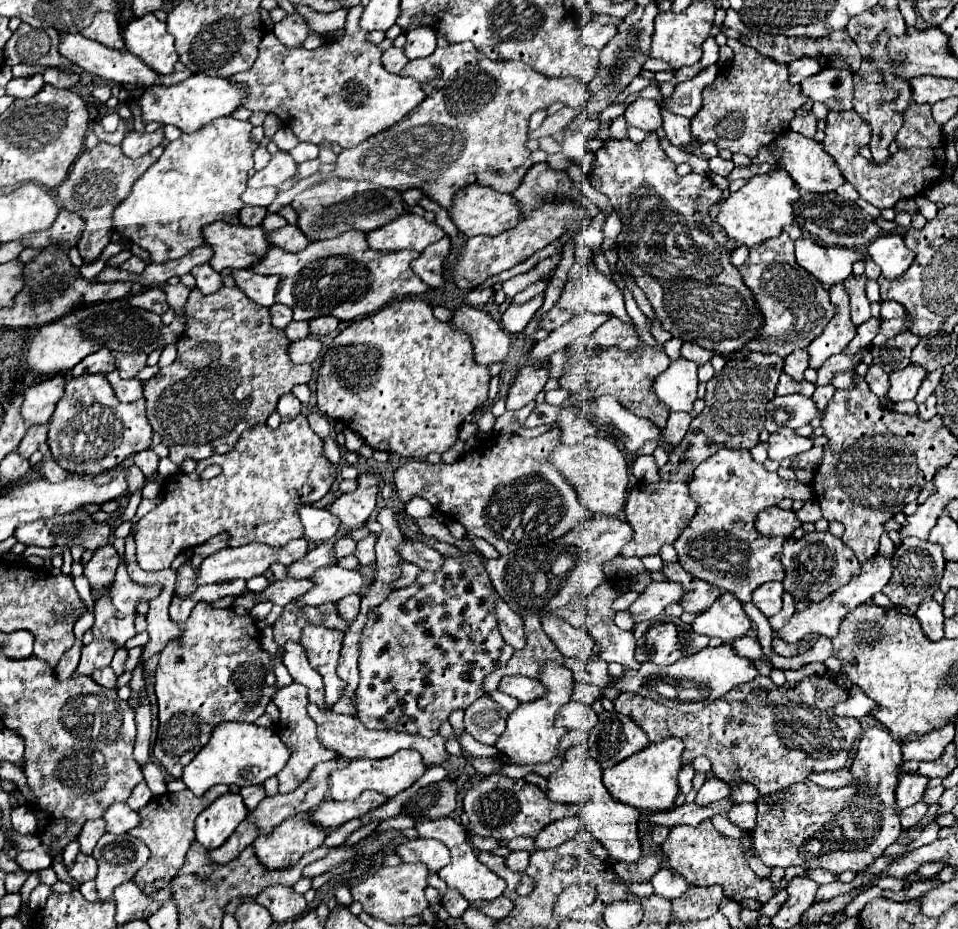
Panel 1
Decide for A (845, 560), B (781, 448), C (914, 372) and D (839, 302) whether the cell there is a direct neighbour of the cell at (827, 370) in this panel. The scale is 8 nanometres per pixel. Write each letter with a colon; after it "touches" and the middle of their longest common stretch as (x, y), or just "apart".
A: apart
B: apart
C: apart
D: touches (829, 358)

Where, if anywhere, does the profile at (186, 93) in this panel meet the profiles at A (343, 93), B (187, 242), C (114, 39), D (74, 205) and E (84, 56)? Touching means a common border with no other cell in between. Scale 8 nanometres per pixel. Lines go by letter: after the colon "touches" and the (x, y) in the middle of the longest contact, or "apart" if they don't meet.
A: touches (245, 83)
B: touches (207, 124)
C: apart
D: apart
E: touches (152, 87)

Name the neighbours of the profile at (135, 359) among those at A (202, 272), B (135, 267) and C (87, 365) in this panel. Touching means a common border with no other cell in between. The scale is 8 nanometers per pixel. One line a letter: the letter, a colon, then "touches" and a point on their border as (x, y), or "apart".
A: apart
B: apart
C: touches (114, 361)

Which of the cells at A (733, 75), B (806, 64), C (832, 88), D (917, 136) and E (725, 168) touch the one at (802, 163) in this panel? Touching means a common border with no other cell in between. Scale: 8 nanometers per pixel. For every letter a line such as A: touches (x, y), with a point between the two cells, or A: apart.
A: touches (778, 135)
B: apart
C: apart
D: touches (834, 160)
E: apart

